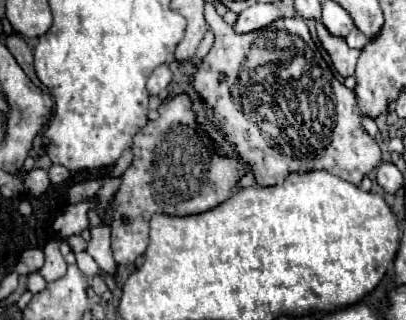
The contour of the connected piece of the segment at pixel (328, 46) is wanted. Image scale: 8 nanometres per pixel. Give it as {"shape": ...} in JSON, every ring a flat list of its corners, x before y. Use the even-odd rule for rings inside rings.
{"shape":[[317,22,317,36,319,36,323,48,329,52,335,70,343,78,353,76,355,74,355,64,357,64,357,58,359,58,359,50,349,48,343,38,331,36,331,32,327,32,327,28,323,26,323,22]]}

